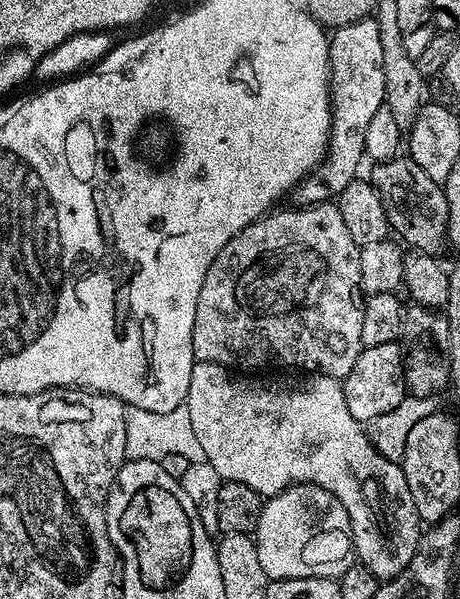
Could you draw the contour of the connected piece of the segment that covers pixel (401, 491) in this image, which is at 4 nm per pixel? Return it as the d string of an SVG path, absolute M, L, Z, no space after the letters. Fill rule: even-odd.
M195 362L192 369L192 381L188 385L186 402L184 406L188 409L188 417L192 421L192 430L196 432L196 441L200 441L200 449L204 449L204 460L212 465L219 473L223 481L231 483L243 483L248 489L256 489L256 493L263 497L280 494L285 487L292 487L295 483L315 483L324 489L328 489L348 509L350 518L350 536L354 538L354 553L357 562L363 563L378 580L385 581L394 579L412 561L412 557L418 548L420 538L420 520L416 513L416 505L412 501L412 493L408 493L408 481L404 481L404 473L401 466L388 461L370 443L369 434L364 430L363 424L352 417L348 405L344 402L344 389L339 380L319 375L317 373L307 374L302 379L245 379L245 374L235 373L229 367L221 367L219 363Z

